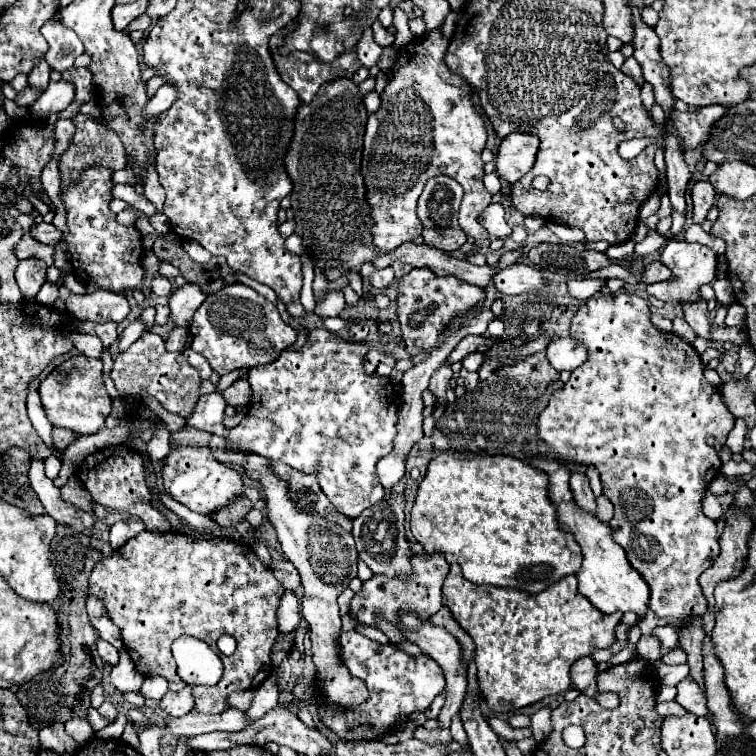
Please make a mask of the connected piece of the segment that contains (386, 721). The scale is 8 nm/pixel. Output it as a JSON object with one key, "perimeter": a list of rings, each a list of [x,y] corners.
{"perimeter":[[[341,631],[337,637],[337,645],[341,663],[349,669],[353,677],[361,679],[369,691],[369,699],[361,705],[355,705],[353,709],[343,709],[339,705],[333,707],[325,703],[325,699],[321,697],[315,677],[311,689],[315,705],[319,707],[319,719],[339,739],[359,739],[359,741],[381,739],[383,731],[387,731],[387,725],[399,727],[399,723],[405,723],[409,715],[425,711],[433,703],[433,699],[445,689],[443,671],[439,671],[439,665],[429,655],[411,657],[405,651],[395,649],[393,645],[375,643],[357,631]]]}

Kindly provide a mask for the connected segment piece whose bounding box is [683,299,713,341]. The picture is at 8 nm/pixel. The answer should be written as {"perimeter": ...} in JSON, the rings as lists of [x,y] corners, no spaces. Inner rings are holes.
{"perimeter":[[[699,301],[695,307],[683,307],[685,311],[685,321],[691,325],[691,329],[697,333],[697,337],[711,341],[711,315],[707,311],[707,301]]]}

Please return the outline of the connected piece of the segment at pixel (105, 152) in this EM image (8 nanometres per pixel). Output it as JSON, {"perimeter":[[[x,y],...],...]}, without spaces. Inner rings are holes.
{"perimeter":[[[79,113],[73,121],[77,125],[77,133],[75,133],[69,149],[61,155],[61,161],[59,161],[61,187],[67,187],[69,183],[75,183],[79,179],[77,171],[81,171],[85,167],[91,167],[91,165],[105,165],[105,167],[111,167],[115,171],[125,167],[125,163],[127,163],[125,147],[123,147],[119,135],[115,135],[115,131],[111,131],[109,127],[105,127],[99,119],[95,119],[91,115],[83,115],[83,113]]]}

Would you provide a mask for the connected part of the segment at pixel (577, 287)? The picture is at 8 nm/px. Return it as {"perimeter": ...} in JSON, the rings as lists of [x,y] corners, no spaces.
{"perimeter":[[[573,279],[567,285],[569,285],[571,297],[585,301],[591,295],[595,295],[597,291],[601,291],[607,285],[607,281],[605,279]]]}

